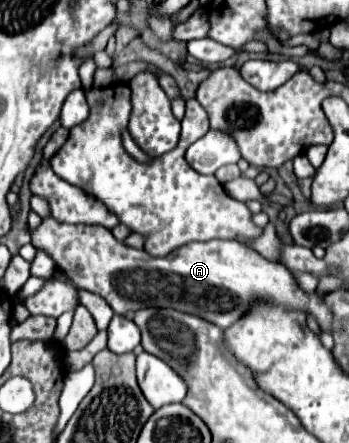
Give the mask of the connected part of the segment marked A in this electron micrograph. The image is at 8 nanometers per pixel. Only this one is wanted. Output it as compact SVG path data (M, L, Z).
M42 218L36 230L30 230L34 248L46 252L66 280L78 290L102 296L116 314L138 312L142 308L172 308L194 314L220 328L236 322L258 298L270 298L292 310L304 310L316 318L320 328L332 328L332 314L318 294L306 294L294 276L282 264L274 264L236 240L190 242L168 256L154 258L118 242L104 226L62 224L54 218Z

